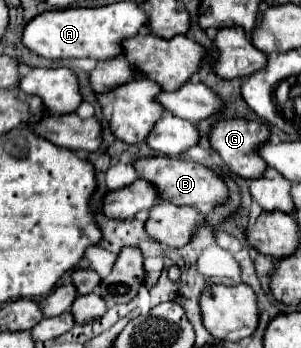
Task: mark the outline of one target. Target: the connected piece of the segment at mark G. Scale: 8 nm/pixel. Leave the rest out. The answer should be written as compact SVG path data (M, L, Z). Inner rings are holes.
M222 119L216 125L212 125L208 131L210 147L220 155L220 159L230 167L232 173L236 173L238 177L244 177L244 179L262 177L266 163L256 155L256 147L262 145L264 141L268 141L268 137L270 137L270 131L268 131L266 123L260 123L260 121L250 123L246 119Z

